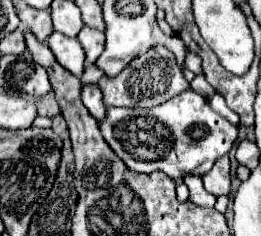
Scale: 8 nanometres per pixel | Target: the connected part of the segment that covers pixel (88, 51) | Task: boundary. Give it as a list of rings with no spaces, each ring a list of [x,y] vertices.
[[[83,27],[77,35],[79,43],[83,45],[83,51],[85,51],[85,59],[87,63],[95,63],[97,57],[103,53],[103,47],[105,47],[105,35],[91,29],[91,27]]]

